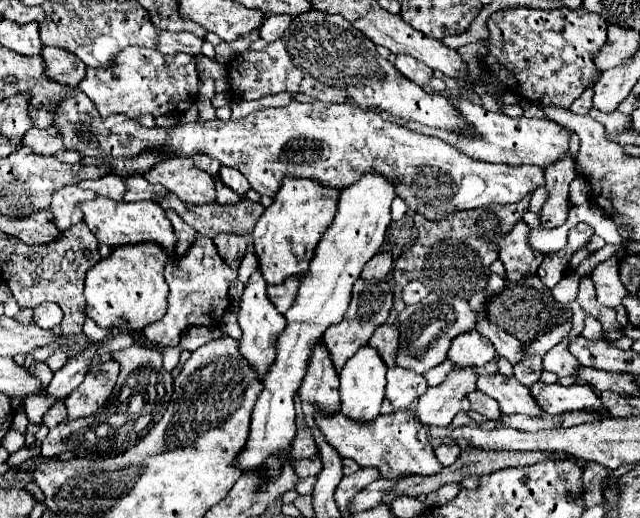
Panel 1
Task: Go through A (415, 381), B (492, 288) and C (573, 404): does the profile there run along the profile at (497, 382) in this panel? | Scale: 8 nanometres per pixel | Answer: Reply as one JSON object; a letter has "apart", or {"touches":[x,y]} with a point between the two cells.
{"A":"apart","B":"apart","C":{"touches":[535,400]}}

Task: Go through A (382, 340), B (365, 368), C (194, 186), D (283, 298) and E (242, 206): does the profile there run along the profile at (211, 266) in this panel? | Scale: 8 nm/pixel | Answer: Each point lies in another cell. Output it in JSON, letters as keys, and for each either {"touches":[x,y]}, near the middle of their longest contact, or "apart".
{"A":"apart","B":"apart","C":"apart","D":"apart","E":{"touches":[204,236]}}

